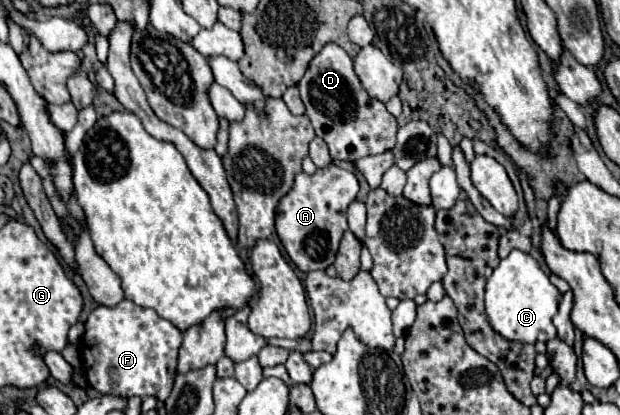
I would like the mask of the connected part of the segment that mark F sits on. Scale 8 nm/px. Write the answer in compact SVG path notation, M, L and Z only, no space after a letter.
M122 300L112 308L96 306L84 326L86 332L80 344L80 354L84 358L88 384L94 390L118 396L168 398L176 378L178 348L182 344L182 332L174 324L160 318L152 308Z

